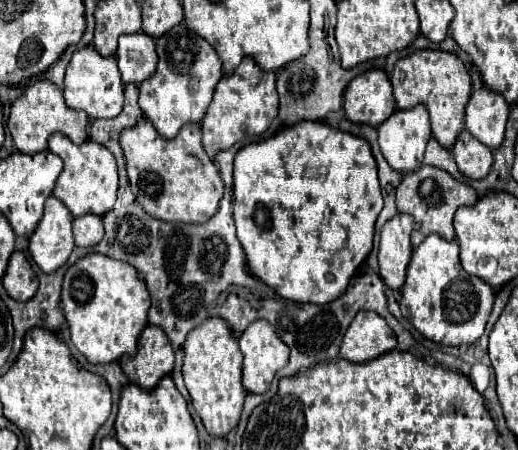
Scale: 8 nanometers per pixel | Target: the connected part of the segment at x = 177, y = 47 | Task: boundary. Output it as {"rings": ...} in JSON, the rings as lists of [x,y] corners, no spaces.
{"rings":[[[185,23],[175,25],[157,39],[157,71],[139,85],[139,105],[153,127],[167,139],[173,139],[185,123],[199,123],[213,99],[215,85],[223,77],[221,59],[213,47],[193,33]]]}

